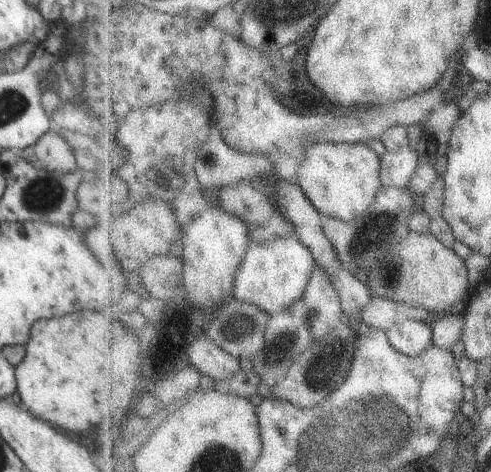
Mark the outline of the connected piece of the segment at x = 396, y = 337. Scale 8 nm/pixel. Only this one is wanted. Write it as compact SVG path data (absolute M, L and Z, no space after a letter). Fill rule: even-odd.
M418 318L395 325L388 335L397 350L414 357L423 355L435 344L434 324Z

